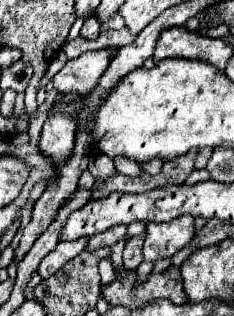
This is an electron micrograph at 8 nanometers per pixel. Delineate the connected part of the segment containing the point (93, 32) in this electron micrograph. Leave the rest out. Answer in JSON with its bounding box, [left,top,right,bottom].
[81,17,99,39]

